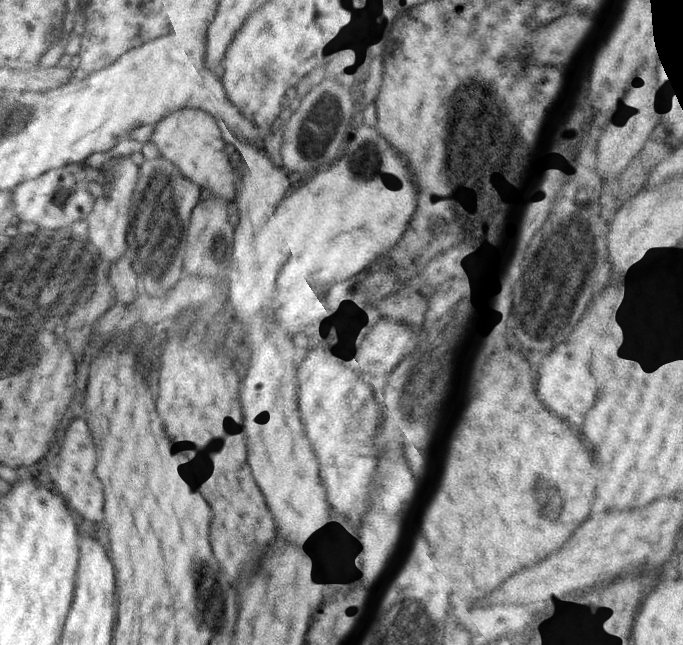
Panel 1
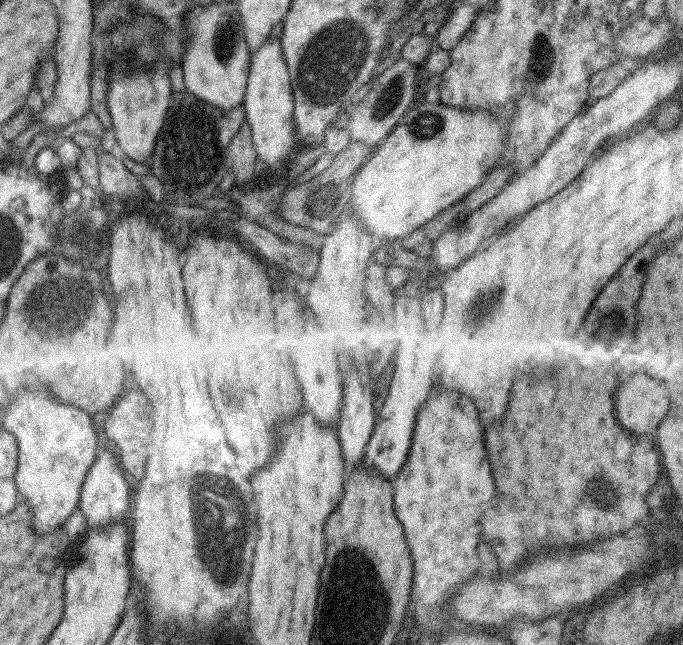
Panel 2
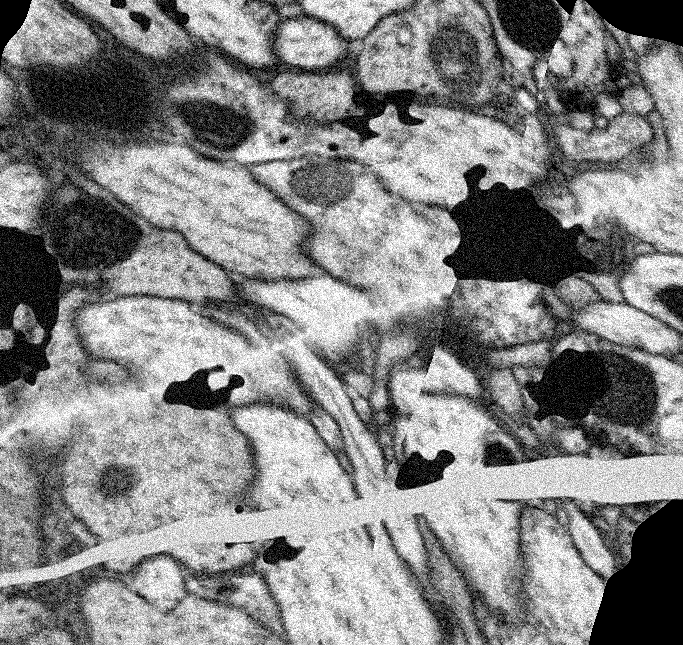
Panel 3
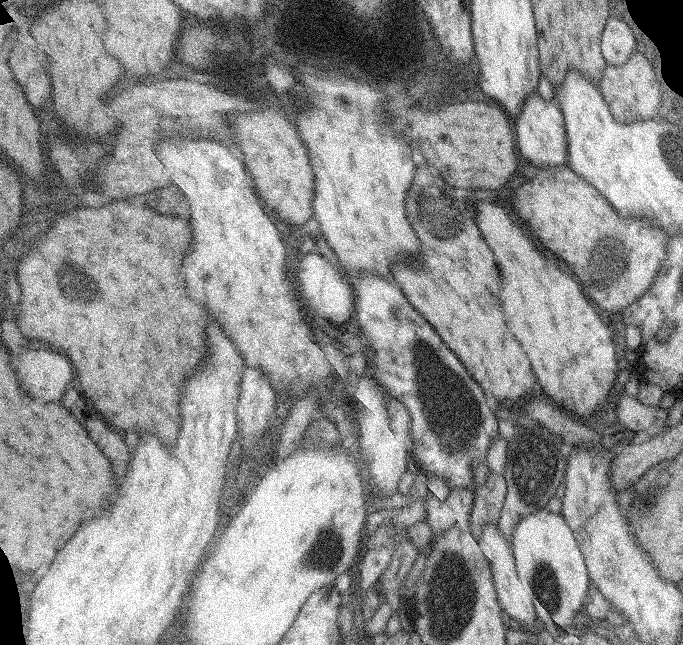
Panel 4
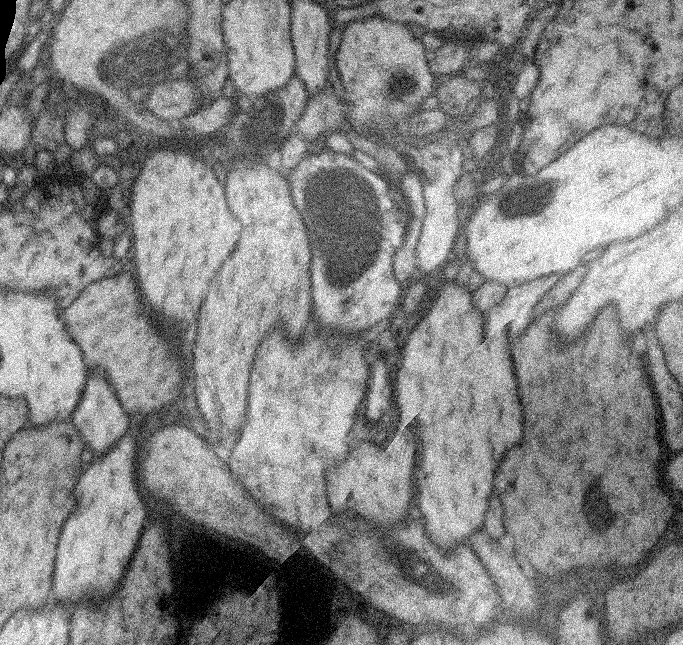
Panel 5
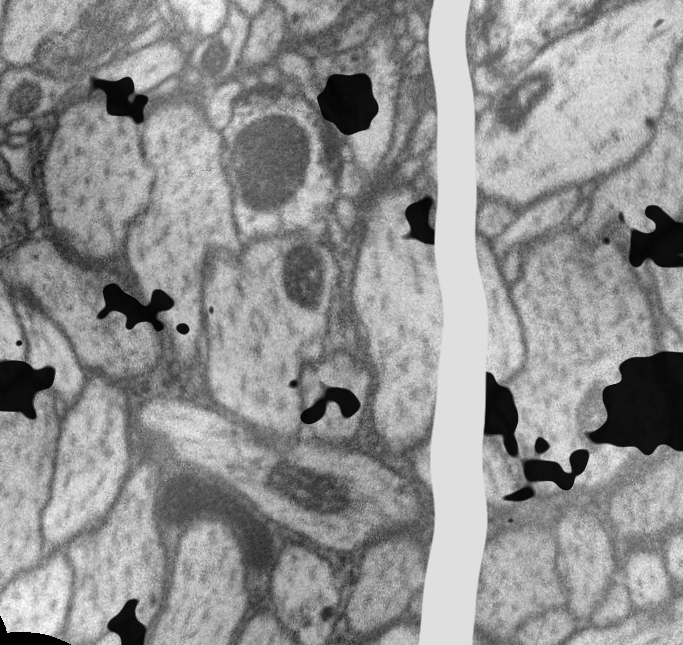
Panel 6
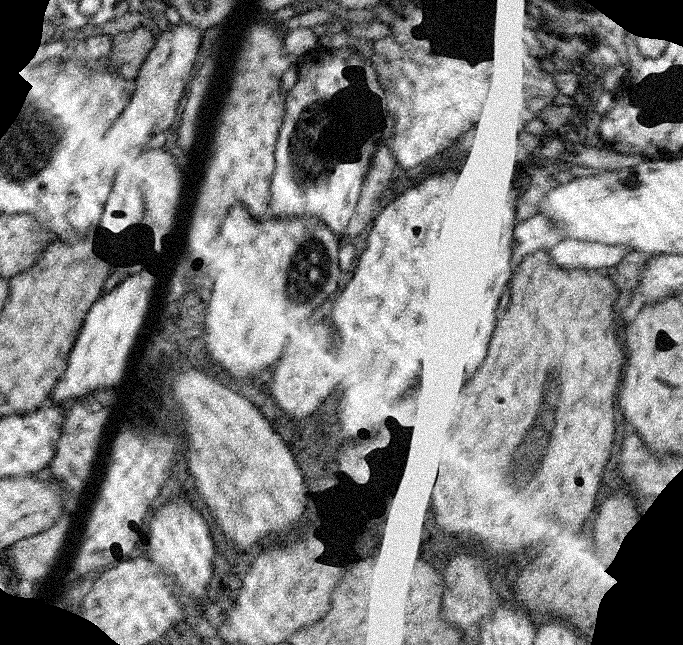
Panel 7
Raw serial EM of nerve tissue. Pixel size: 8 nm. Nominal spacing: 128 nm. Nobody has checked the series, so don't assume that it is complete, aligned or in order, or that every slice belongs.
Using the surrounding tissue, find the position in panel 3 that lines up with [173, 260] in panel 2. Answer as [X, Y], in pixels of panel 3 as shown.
[453, 197]

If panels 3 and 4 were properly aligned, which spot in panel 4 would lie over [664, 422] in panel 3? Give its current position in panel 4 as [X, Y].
[451, 644]

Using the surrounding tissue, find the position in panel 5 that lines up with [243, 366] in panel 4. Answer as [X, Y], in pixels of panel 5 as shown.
[503, 360]

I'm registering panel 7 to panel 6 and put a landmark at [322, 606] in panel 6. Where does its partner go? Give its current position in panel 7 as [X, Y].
[191, 603]

